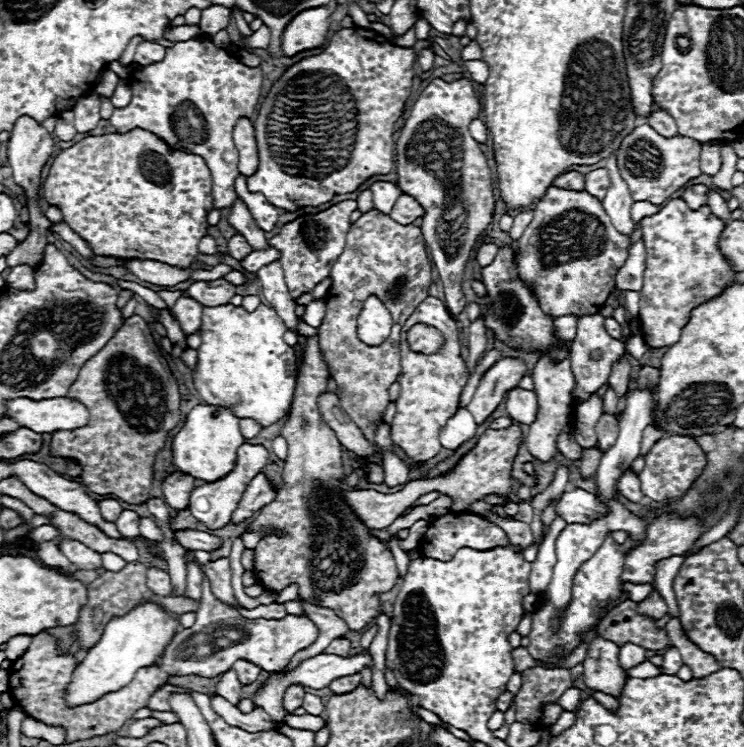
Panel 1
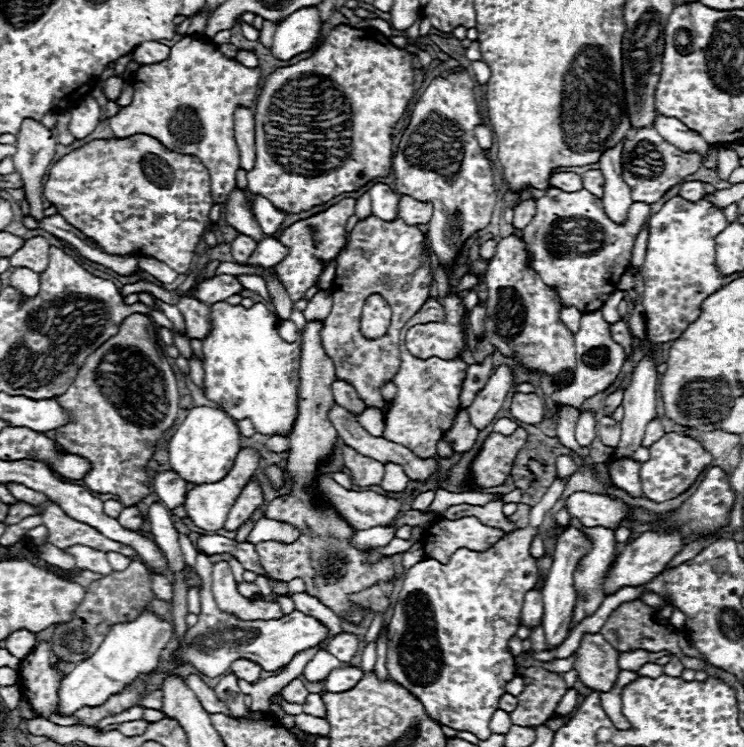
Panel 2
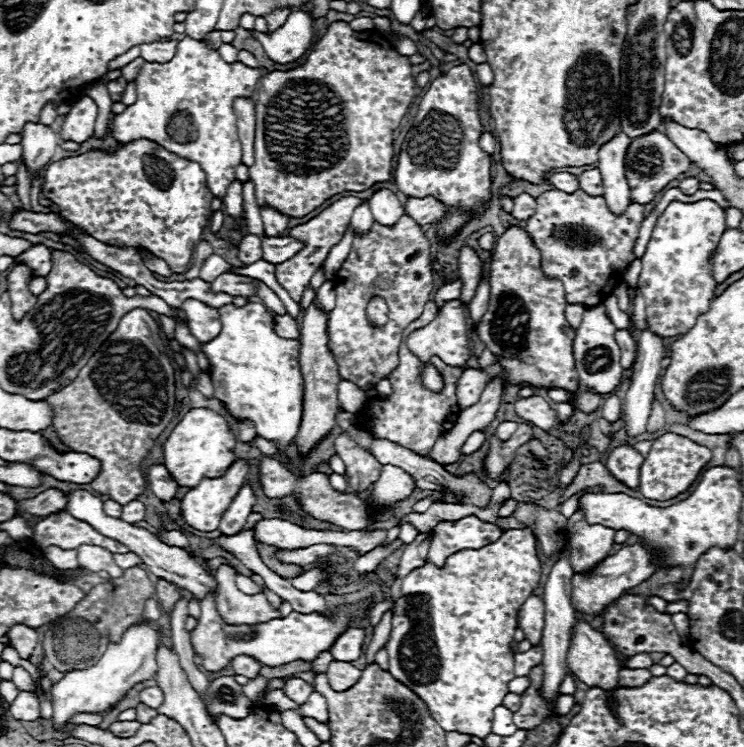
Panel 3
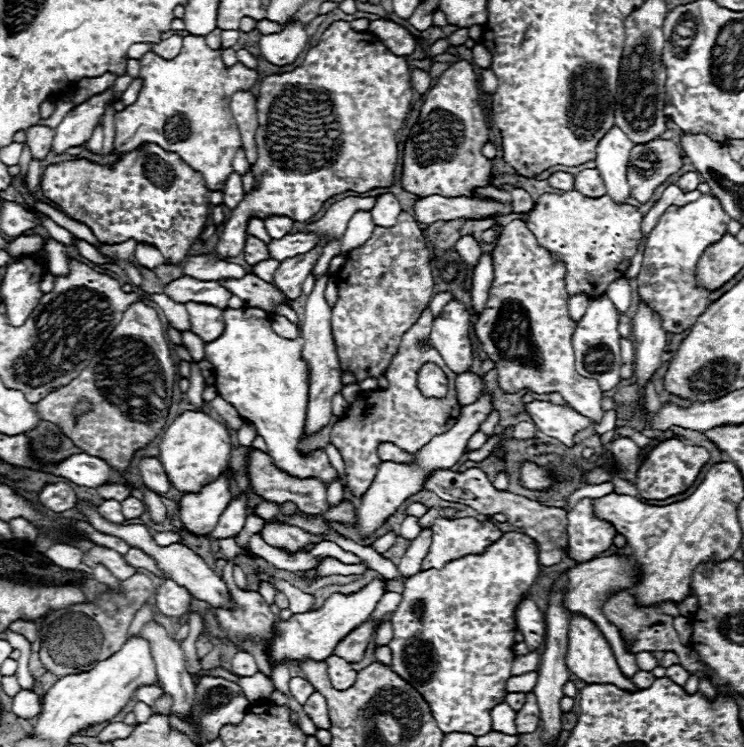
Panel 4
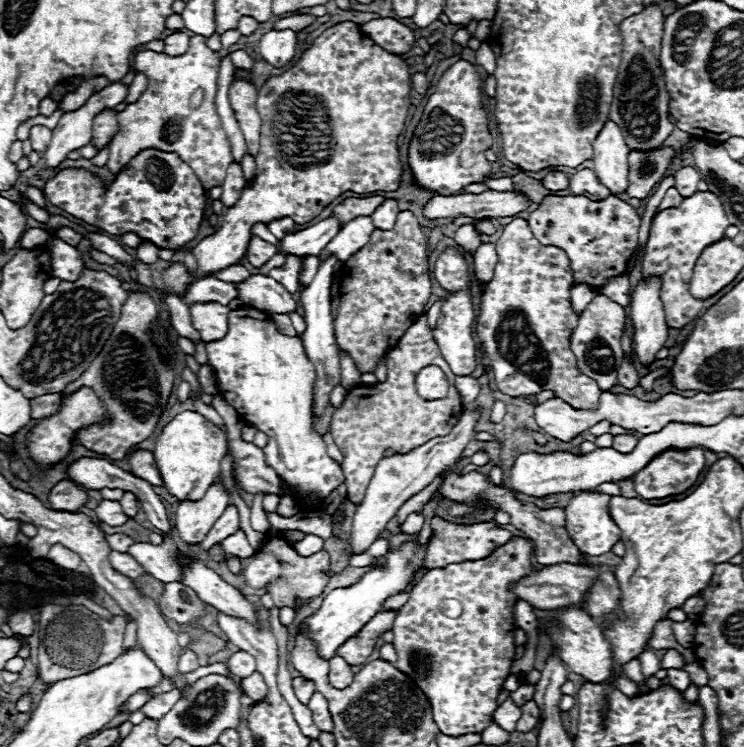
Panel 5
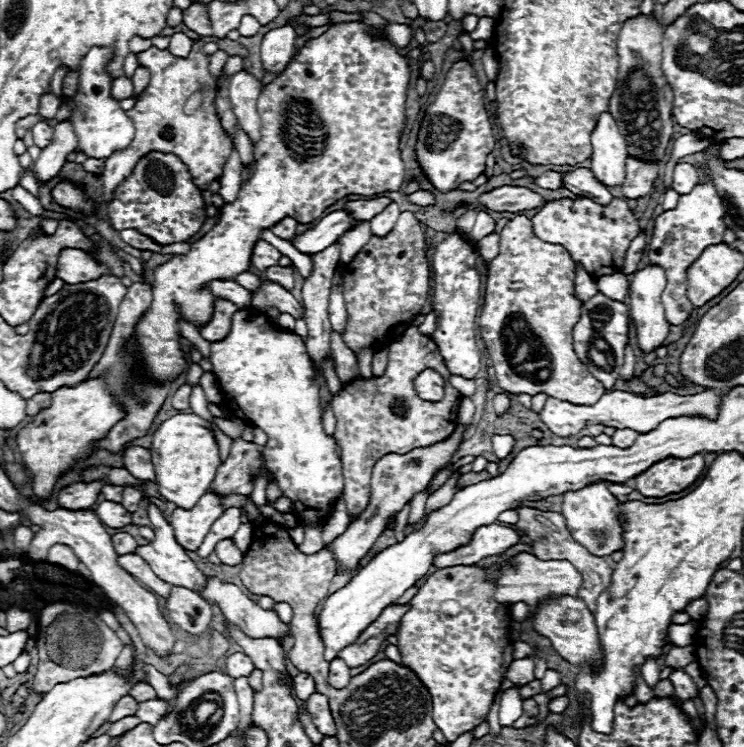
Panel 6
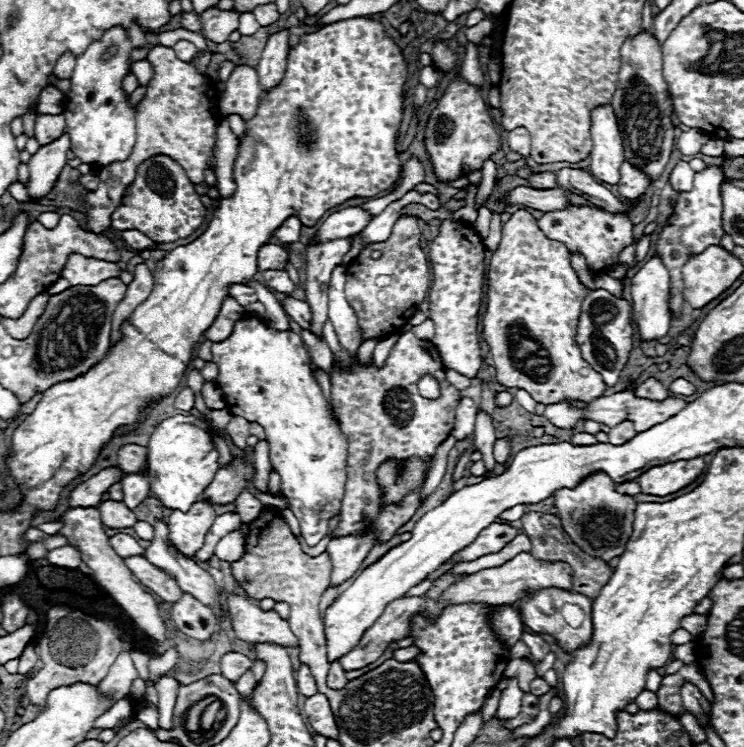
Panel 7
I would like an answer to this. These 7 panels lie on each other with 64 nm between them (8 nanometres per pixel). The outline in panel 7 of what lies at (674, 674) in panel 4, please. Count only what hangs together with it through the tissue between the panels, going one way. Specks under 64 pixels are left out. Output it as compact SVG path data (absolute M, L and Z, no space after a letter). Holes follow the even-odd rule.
M684 682L680 688L680 696L684 702L684 708L692 714L698 716L698 722L704 724L706 720L710 720L710 704L706 702L706 698L702 696L702 692L698 690L698 686L694 686L692 682Z

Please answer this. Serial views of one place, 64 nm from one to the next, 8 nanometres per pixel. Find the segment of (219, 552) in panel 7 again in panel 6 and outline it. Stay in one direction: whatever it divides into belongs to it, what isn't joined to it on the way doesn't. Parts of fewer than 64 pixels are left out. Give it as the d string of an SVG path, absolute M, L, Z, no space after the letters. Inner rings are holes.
M228 538L222 540L220 544L216 544L216 554L218 554L220 562L226 564L226 566L238 566L242 562L242 558L244 558L242 552Z

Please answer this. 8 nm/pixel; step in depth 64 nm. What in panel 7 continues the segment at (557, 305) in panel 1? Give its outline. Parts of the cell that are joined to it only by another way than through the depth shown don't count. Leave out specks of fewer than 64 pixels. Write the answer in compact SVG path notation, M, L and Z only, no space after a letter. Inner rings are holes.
M568 206L560 212L544 212L536 220L550 240L560 240L570 252L580 252L592 272L606 272L618 264L618 254L634 242L634 224L626 212L604 212L592 206Z

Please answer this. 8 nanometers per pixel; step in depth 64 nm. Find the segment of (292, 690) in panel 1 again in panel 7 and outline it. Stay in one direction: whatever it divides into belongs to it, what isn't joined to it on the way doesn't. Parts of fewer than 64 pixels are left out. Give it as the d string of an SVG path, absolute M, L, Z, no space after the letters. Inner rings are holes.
M300 666L300 670L296 672L296 688L298 688L298 692L300 692L302 696L306 696L306 698L318 692L318 690L316 690L316 682L314 682L308 666Z

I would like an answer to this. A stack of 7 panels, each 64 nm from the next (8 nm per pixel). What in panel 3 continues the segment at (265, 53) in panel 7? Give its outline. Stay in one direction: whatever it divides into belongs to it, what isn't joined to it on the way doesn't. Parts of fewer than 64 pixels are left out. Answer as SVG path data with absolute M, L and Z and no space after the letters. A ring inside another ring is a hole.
M296 10L288 16L288 20L274 30L270 36L248 30L252 38L256 38L270 60L278 64L288 64L300 58L314 42L314 18L308 12Z

